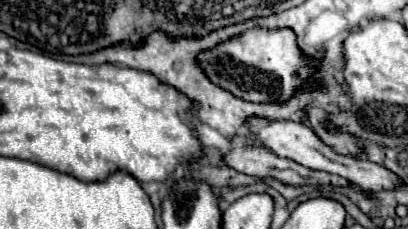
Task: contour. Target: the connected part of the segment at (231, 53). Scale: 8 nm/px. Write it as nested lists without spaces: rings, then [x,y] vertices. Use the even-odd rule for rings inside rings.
[[[250,28],[242,34],[216,44],[210,50],[198,54],[198,62],[208,80],[222,90],[228,90],[240,100],[248,102],[276,102],[284,104],[300,90],[316,90],[320,84],[314,80],[314,72],[320,66],[318,58],[306,56],[292,28]]]

